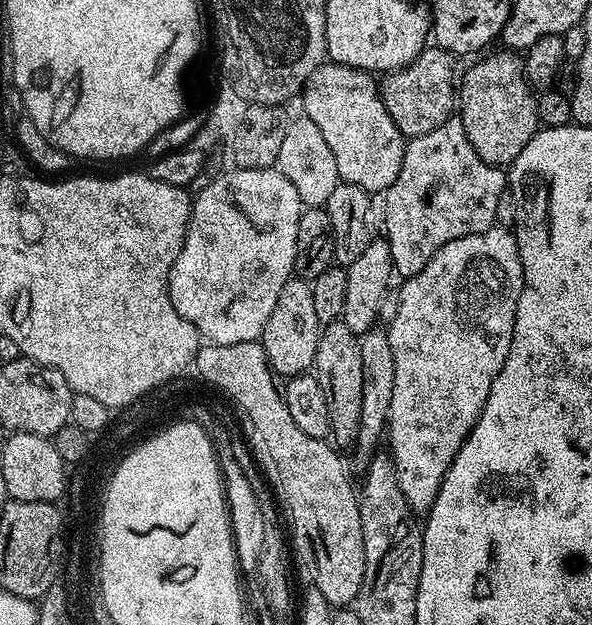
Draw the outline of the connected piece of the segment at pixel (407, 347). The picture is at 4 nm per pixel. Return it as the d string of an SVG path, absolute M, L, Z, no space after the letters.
M495 224L479 234L464 236L444 244L444 248L440 248L440 252L436 252L436 256L432 256L432 260L428 260L428 264L424 264L424 268L420 272L416 272L416 276L405 279L401 285L398 290L399 311L396 318L388 324L388 333L392 344L392 361L396 368L396 381L392 387L392 408L388 423L388 442L390 438L388 453L394 459L396 476L400 482L400 492L404 492L411 510L426 512L436 500L436 492L440 492L440 484L444 480L456 452L460 452L464 440L470 437L472 428L488 400L488 392L492 392L492 380L496 380L500 368L504 368L504 360L508 360L508 348L512 344L512 332L516 324L516 304L520 300L520 292L522 291L522 265L520 264L518 242L509 229Z

